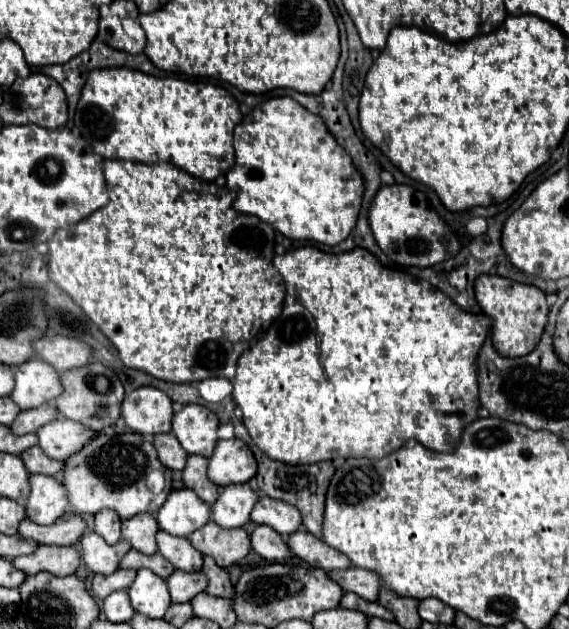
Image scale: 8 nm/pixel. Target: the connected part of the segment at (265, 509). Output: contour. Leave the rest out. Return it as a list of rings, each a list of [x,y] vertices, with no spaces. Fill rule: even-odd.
[[[266,495],[258,499],[258,503],[252,509],[250,519],[258,525],[270,525],[274,531],[278,531],[284,537],[302,527],[302,517],[296,507],[270,499]]]

